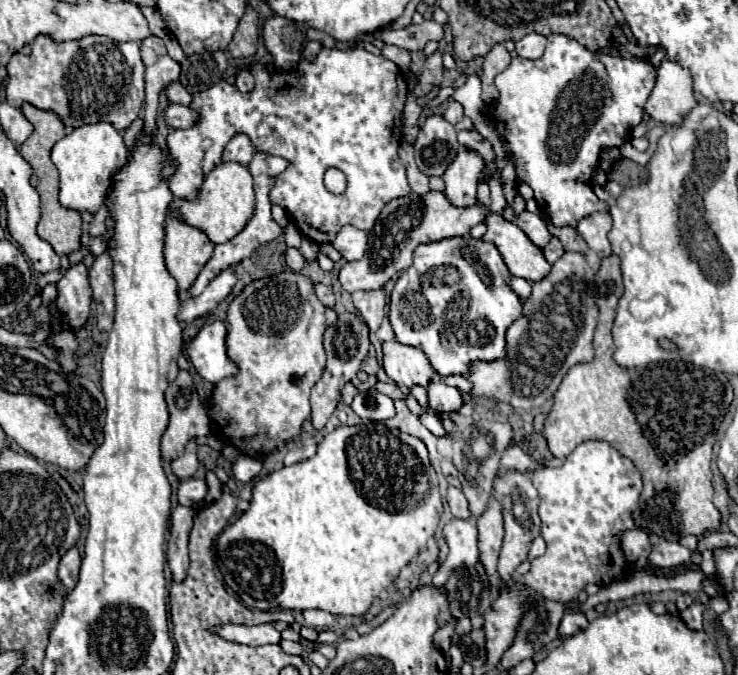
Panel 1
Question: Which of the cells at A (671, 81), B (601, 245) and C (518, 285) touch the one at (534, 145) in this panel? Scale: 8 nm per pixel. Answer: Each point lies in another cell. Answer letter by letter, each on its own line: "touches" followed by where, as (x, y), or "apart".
A: touches (651, 91)
B: touches (591, 214)
C: apart

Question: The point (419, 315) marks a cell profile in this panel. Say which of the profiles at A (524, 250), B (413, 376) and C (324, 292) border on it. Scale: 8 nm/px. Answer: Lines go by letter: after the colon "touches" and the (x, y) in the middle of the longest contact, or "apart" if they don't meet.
A: touches (500, 254)
B: touches (420, 350)
C: apart

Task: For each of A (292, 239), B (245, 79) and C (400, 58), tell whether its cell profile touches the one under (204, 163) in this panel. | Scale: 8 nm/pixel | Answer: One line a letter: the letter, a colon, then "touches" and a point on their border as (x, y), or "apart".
A: touches (297, 228)
B: touches (253, 86)
C: touches (394, 63)

